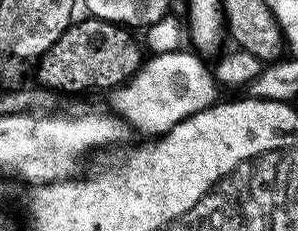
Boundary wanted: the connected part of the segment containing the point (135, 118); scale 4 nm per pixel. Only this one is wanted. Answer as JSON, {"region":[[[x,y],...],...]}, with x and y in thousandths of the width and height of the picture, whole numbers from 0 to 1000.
{"region":[[[624,221],[493,247],[436,351],[359,403],[359,463],[413,511],[446,567],[530,597],[581,563],[611,519],[721,455],[738,381],[708,290],[678,268],[674,238]]]}

